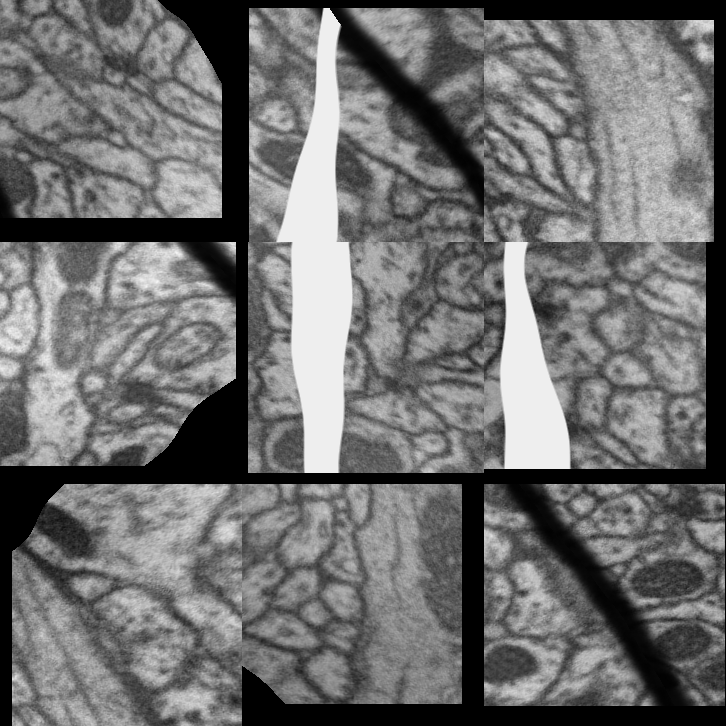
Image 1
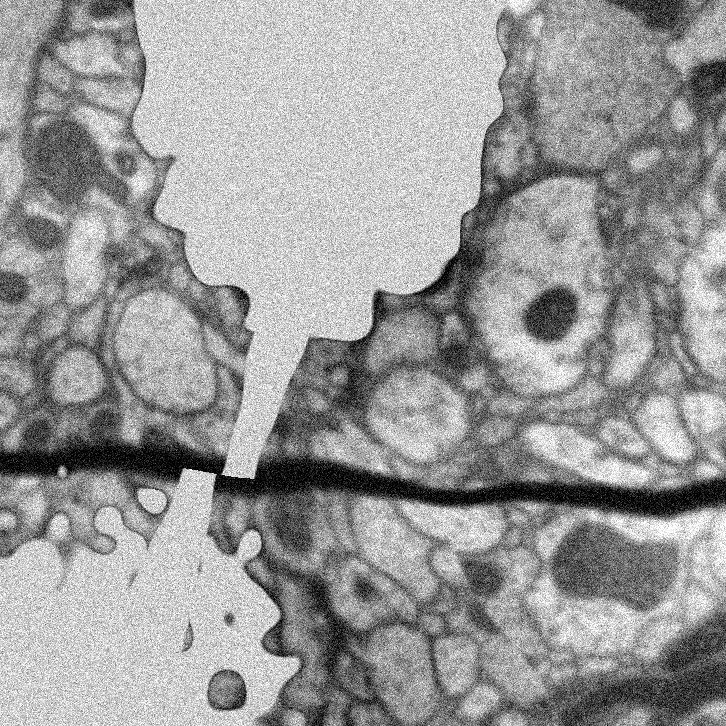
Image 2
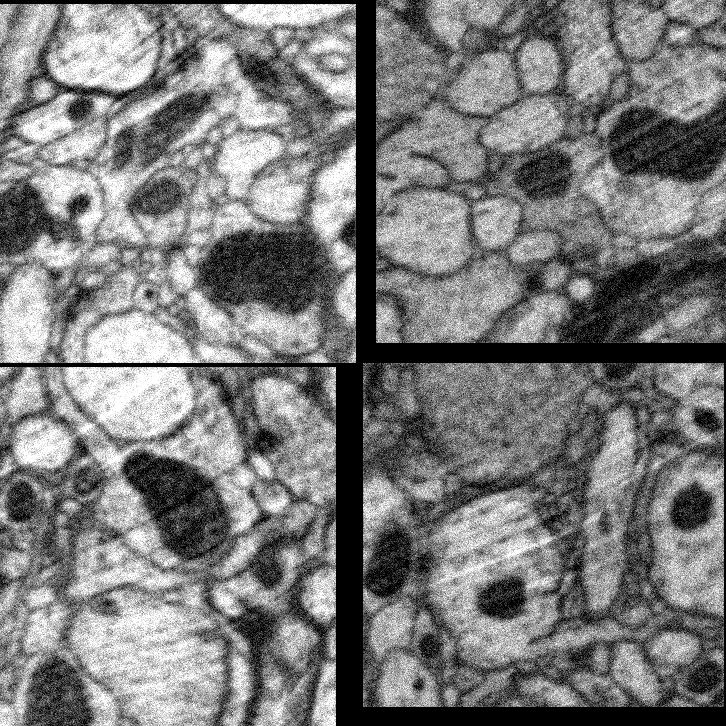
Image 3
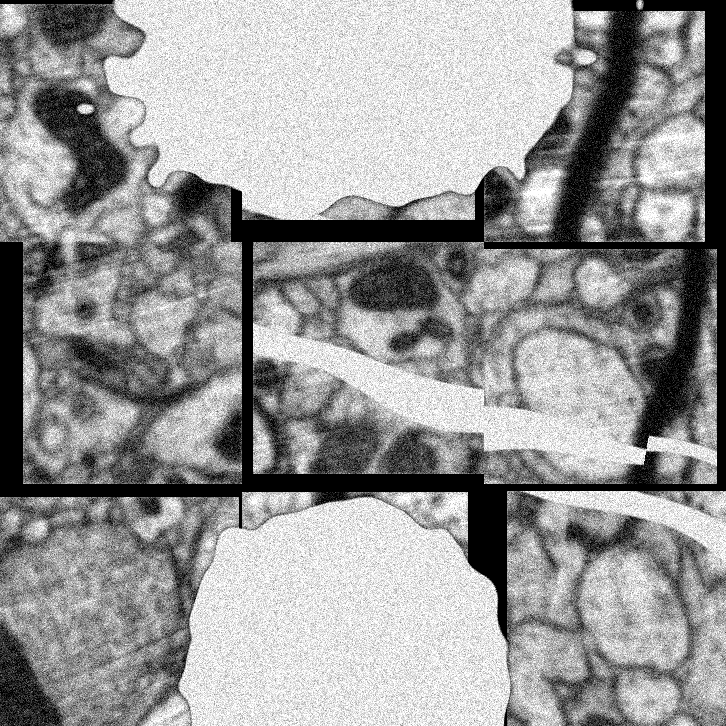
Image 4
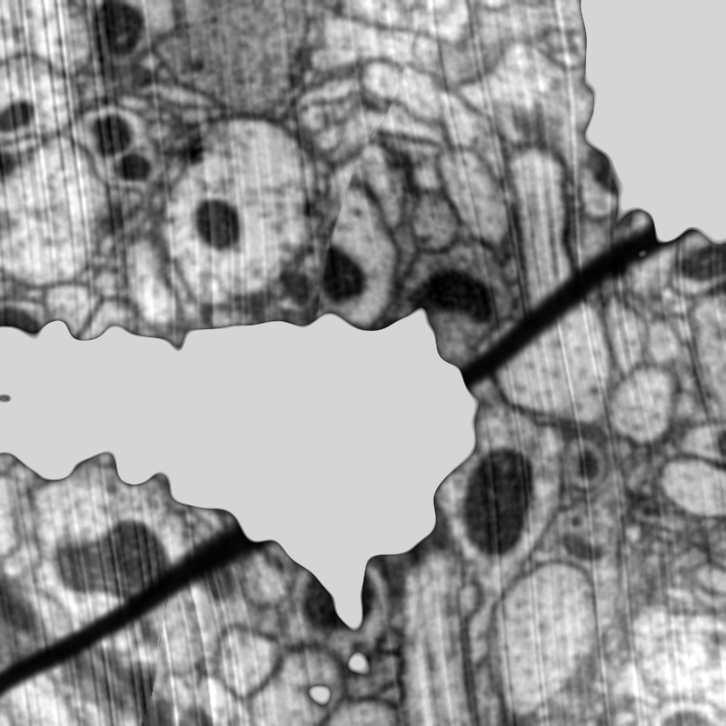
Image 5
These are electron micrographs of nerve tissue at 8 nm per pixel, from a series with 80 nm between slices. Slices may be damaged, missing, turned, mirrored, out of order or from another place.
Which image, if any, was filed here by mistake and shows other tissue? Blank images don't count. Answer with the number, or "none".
1

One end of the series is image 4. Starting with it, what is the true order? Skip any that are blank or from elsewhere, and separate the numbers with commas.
4, 3, 2, 5

